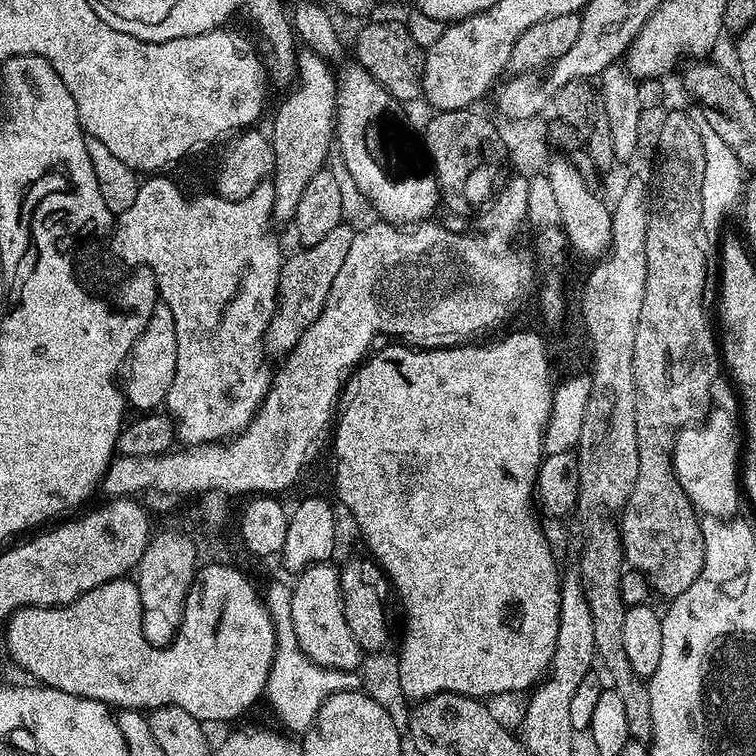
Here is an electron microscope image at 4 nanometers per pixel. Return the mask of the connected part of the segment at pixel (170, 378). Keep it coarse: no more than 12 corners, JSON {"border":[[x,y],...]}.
{"border":[[158,302],[119,370],[140,414],[167,401],[178,334]]}

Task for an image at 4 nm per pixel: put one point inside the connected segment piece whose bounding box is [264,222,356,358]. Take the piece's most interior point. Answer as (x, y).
(305, 279)

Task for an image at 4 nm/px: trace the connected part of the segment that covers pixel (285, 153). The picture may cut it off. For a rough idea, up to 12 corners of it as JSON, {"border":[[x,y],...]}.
{"border":[[301,51],[272,120],[272,219],[295,221],[334,148],[338,76]]}

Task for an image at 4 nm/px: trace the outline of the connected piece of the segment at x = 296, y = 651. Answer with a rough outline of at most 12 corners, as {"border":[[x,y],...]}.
{"border":[[292,589],[266,592],[276,631],[266,700],[303,734],[324,701],[361,677],[318,666],[298,646]]}

